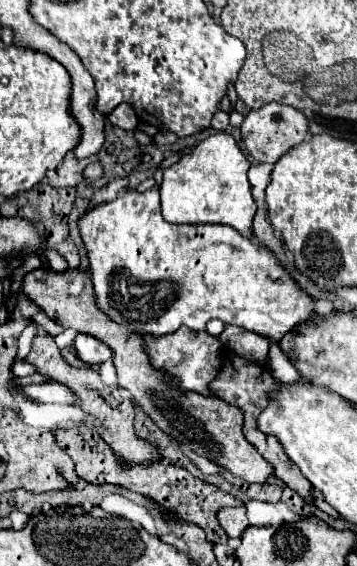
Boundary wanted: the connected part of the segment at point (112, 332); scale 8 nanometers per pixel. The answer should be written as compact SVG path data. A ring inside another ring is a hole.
M34 269L24 275L22 291L56 323L62 327L70 327L78 333L86 333L98 337L114 351L114 367L118 375L118 385L130 391L132 399L138 407L164 431L174 435L186 451L202 455L216 465L228 469L236 477L242 477L248 483L264 483L272 475L272 465L262 459L262 455L246 441L242 435L242 413L234 405L226 403L220 397L198 397L190 393L190 397L182 397L182 393L174 393L170 385L162 385L162 377L154 373L154 365L150 365L150 357L146 357L142 349L142 337L130 333L128 329L114 323L106 313L96 307L92 281L88 273L80 273L78 269L68 269L64 273L56 273L52 269Z

